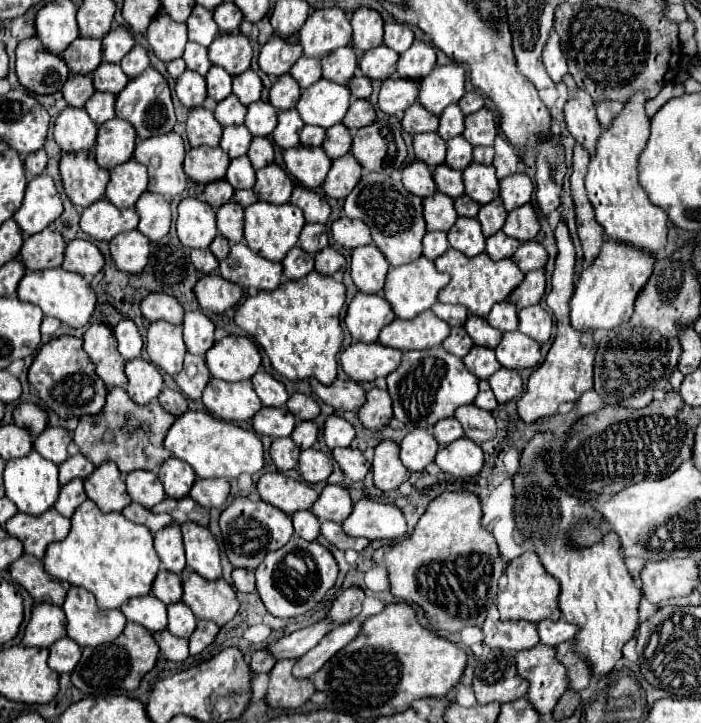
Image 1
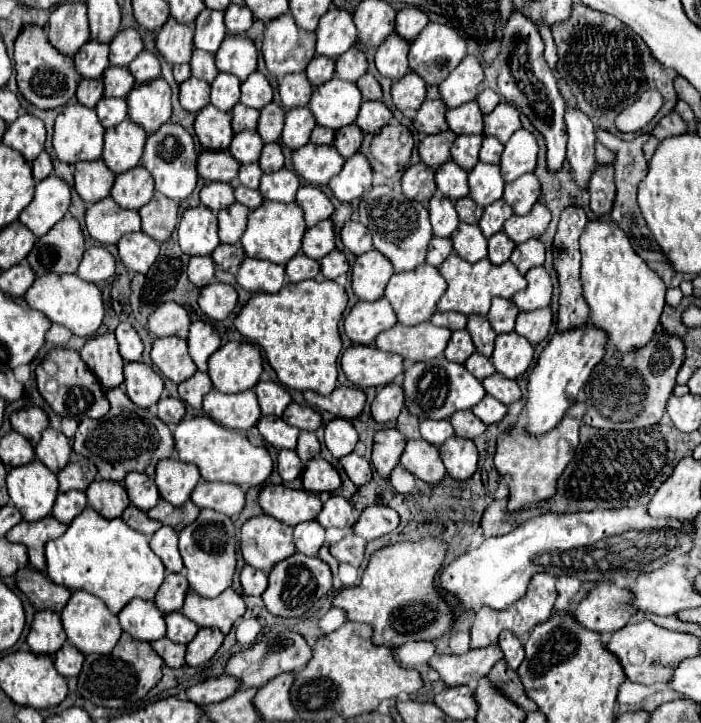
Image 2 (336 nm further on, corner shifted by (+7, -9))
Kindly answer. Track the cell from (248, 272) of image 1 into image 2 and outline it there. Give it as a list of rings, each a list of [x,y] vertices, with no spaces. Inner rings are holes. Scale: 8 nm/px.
[[[245,257],[237,271],[237,283],[249,293],[277,293],[285,281],[285,265]]]

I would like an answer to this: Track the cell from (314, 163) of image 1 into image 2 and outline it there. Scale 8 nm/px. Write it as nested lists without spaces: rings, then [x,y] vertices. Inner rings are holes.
[[[303,145],[293,151],[295,173],[311,185],[327,185],[333,175],[343,167],[345,159],[339,157],[333,145]]]

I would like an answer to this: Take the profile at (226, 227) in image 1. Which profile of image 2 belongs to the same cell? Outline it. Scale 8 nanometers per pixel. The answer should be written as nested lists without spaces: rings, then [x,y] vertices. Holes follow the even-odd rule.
[[[233,203],[231,207],[217,213],[221,243],[237,245],[241,241],[245,227],[247,227],[247,215],[249,215],[247,207],[243,207],[239,203]]]

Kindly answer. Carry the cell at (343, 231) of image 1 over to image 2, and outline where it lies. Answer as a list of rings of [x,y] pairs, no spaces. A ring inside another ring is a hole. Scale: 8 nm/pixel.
[[[347,221],[345,227],[341,229],[341,241],[343,245],[355,253],[355,255],[361,255],[369,249],[373,249],[373,243],[371,243],[371,235],[367,233],[367,229],[357,223],[357,221]]]

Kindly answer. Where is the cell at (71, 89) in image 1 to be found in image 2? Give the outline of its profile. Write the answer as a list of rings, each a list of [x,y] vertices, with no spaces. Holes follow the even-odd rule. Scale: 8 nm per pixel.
[[[81,79],[77,87],[77,101],[85,107],[95,107],[103,97],[103,83],[99,79]]]

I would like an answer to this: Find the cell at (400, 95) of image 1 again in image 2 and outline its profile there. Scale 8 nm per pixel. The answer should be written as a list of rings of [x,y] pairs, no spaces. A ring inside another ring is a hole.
[[[409,71],[405,77],[393,83],[391,99],[399,111],[419,109],[421,101],[425,99],[425,81],[417,73]]]

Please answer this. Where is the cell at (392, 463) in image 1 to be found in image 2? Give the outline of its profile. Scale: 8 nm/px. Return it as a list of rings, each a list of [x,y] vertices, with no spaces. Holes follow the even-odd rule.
[[[397,429],[379,431],[373,443],[371,461],[381,477],[389,477],[391,471],[399,465],[399,457],[405,447],[405,437]]]

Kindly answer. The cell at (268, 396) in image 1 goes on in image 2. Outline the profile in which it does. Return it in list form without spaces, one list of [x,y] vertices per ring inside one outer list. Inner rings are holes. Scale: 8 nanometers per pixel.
[[[259,381],[255,385],[255,393],[257,393],[259,407],[261,407],[263,415],[277,415],[277,417],[281,417],[285,407],[291,403],[291,397],[285,391],[285,387],[275,383],[275,381]]]

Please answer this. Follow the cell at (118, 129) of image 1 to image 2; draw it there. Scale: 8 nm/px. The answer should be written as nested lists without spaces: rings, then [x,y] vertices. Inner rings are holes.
[[[121,121],[119,125],[105,131],[105,147],[103,147],[103,163],[115,173],[125,173],[135,167],[141,159],[143,145],[147,133],[139,129],[133,121]]]

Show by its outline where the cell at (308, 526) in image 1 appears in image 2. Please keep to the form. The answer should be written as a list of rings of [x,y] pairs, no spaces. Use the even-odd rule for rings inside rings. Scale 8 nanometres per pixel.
[[[313,519],[295,525],[295,547],[303,555],[317,555],[319,547],[325,543],[325,529]]]

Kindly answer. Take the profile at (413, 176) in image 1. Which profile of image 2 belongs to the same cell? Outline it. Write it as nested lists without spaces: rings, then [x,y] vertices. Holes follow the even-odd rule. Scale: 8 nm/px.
[[[419,163],[409,167],[403,173],[401,189],[407,199],[427,203],[435,193],[435,181],[433,181],[433,169],[427,169],[427,165]]]

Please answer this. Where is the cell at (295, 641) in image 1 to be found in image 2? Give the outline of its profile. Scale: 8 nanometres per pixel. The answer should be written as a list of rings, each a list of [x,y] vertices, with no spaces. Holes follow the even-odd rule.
[[[221,675],[221,677],[213,677],[213,679],[207,679],[189,687],[187,699],[197,701],[197,705],[205,707],[205,705],[219,703],[231,697],[239,687],[241,687],[241,681],[235,681],[235,677],[231,675]]]

